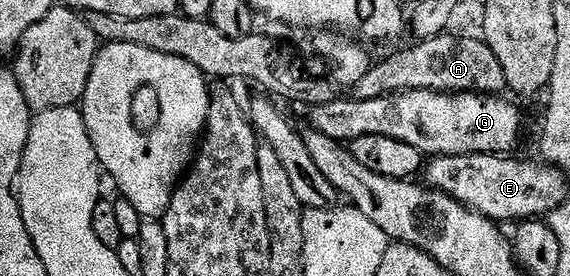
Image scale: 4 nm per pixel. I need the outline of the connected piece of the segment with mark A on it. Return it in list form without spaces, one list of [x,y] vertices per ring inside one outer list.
[[[445,32],[417,41],[416,46],[404,50],[401,54],[392,54],[389,58],[378,61],[362,76],[362,80],[354,88],[355,97],[370,100],[387,94],[400,94],[404,90],[433,90],[439,94],[490,94],[499,95],[506,87],[506,76],[502,76],[502,64],[498,64],[498,56],[490,52],[483,37],[459,38],[453,32]]]

